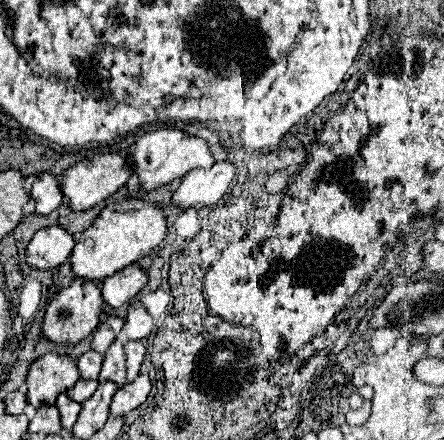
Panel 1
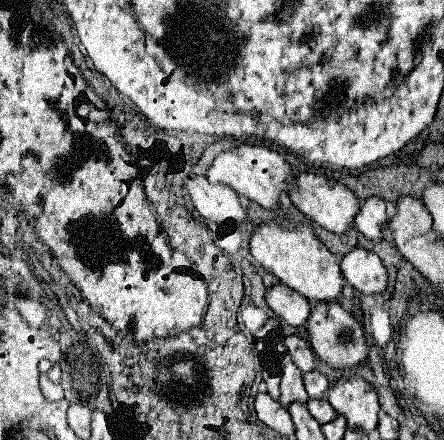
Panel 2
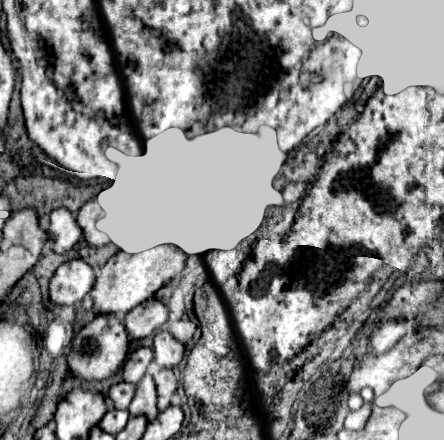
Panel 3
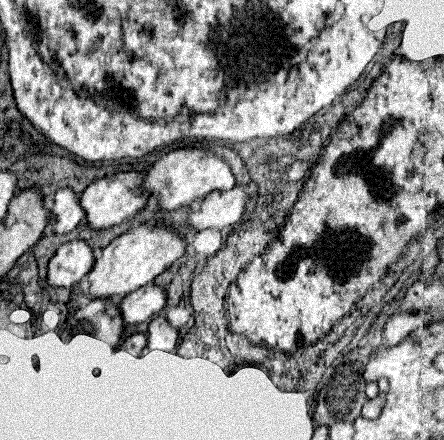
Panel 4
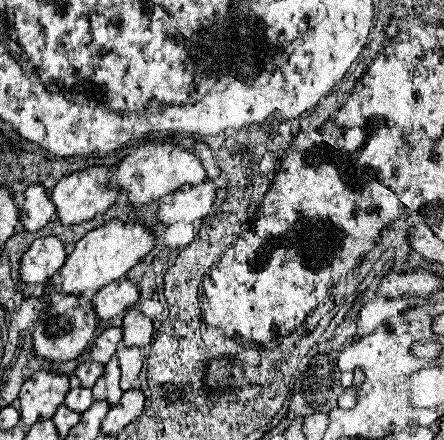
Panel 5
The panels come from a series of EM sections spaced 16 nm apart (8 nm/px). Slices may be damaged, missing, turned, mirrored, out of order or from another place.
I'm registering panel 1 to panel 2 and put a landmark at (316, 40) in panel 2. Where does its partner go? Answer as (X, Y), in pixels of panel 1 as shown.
(112, 20)

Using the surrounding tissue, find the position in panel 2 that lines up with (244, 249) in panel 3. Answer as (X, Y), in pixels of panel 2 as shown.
(167, 223)

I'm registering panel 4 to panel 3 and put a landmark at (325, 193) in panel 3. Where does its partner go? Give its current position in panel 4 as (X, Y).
(328, 173)

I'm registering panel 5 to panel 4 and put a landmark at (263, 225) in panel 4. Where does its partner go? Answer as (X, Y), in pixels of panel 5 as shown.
(235, 216)

